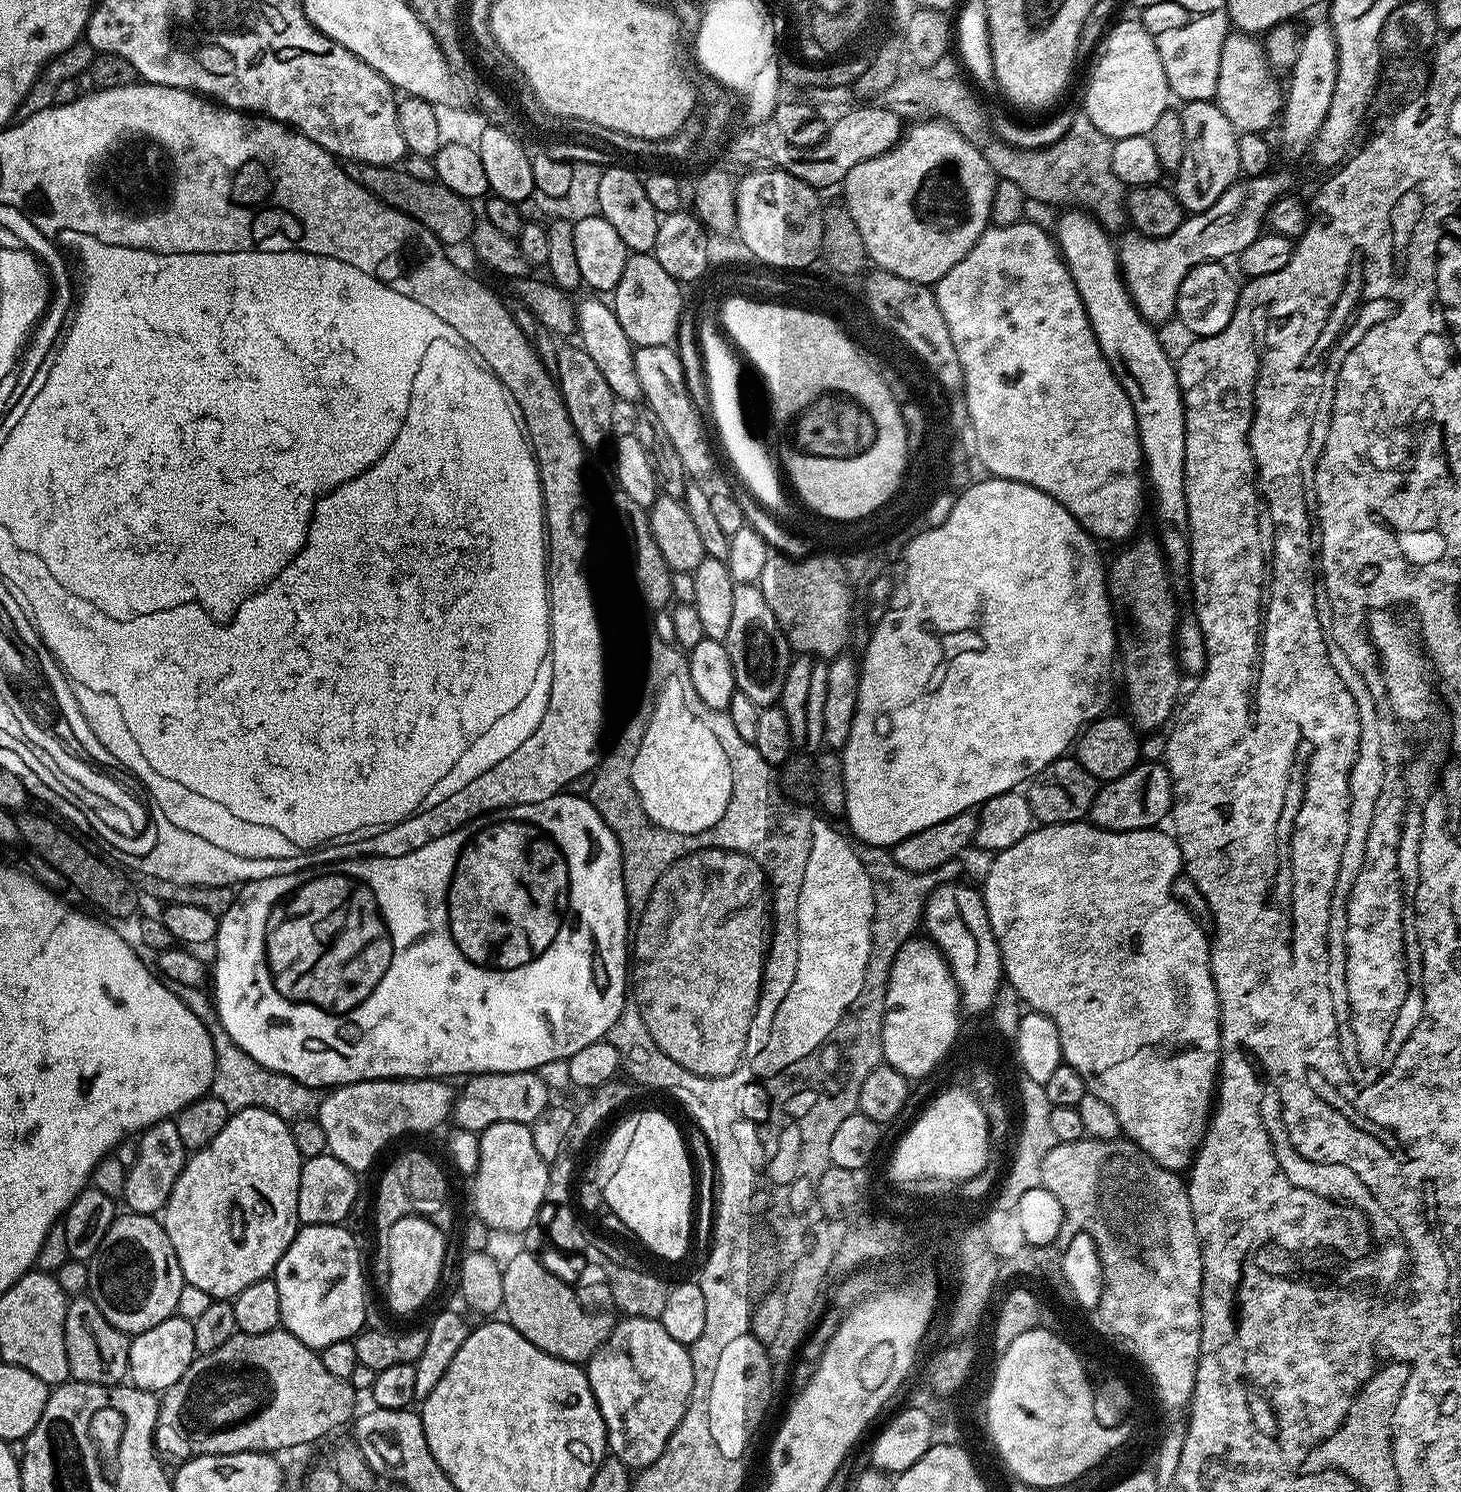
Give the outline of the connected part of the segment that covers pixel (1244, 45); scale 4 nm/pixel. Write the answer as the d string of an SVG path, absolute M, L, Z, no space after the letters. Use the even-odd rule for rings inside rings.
M1239 30L1229 31L1222 46L1222 58L1218 62L1218 86L1214 102L1236 127L1237 133L1263 133L1264 128L1271 126L1275 116L1277 119L1282 100L1276 97L1275 90L1268 85L1268 76L1270 69L1261 41Z

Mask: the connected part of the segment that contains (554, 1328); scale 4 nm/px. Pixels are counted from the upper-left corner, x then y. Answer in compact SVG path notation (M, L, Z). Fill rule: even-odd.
M520 1250L503 1265L502 1309L507 1323L511 1324L522 1338L526 1338L538 1350L571 1364L583 1365L595 1352L600 1351L603 1342L572 1342L572 1291L567 1279L559 1280L535 1251Z

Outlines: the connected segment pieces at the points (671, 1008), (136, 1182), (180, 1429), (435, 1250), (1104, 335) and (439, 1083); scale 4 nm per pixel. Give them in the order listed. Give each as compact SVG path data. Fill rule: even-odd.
M700 852L700 856L688 856L684 864L676 864L664 880L660 880L660 888L656 888L656 896L652 896L652 904L648 904L648 912L644 912L644 924L640 924L640 944L630 944L630 960L640 960L640 964L630 964L630 975L636 980L636 996L640 996L640 1008L644 1008L644 1020L648 1020L648 1028L652 1028L652 1036L660 1040L660 1048L668 1052L668 1056L676 1056L680 1064L688 1064L688 1068L696 1068L696 1072L728 1072L732 1064L740 1057L744 1049L746 1036L750 1026L755 1024L764 1000L766 982L768 982L768 966L776 946L776 924L768 924L768 896L764 896L764 880L760 880L760 872L756 872L756 864L752 860L744 860L744 856L728 856L728 852ZM766 968L766 982L760 980L760 972Z
M172 1118L159 1120L156 1124L152 1124L149 1128L144 1129L143 1132L139 1133L138 1140L140 1140L140 1149L136 1152L136 1161L133 1162L132 1166L130 1164L130 1167L127 1169L122 1200L128 1203L126 1208L129 1213L156 1216L167 1203L172 1193L172 1187L175 1186L175 1182L184 1168L186 1149L182 1146L182 1137L178 1135L178 1126L175 1119Z
M283 1327L275 1328L273 1332L267 1332L266 1334L246 1334L237 1331L224 1345L218 1346L213 1352L197 1355L196 1359L193 1360L190 1367L186 1370L186 1374L182 1374L182 1378L178 1378L178 1382L174 1382L174 1386L170 1386L159 1397L160 1413L156 1419L154 1447L157 1453L165 1454L164 1452L171 1450L173 1440L182 1451L188 1452L184 1454L191 1454L192 1456L238 1454L239 1452L277 1450L276 1448L296 1448L299 1444L312 1444L315 1440L322 1439L327 1432L346 1423L348 1419L351 1421L353 1419L352 1411L356 1408L356 1399L358 1399L358 1393L349 1381L342 1378L334 1378L334 1374L330 1374L326 1370L326 1366L322 1366L320 1353L317 1349L307 1348L301 1340L294 1338L294 1334L290 1334Z
M409 1214L390 1226L386 1233L388 1239L388 1304L404 1316L407 1312L416 1312L432 1296L432 1291L440 1284L440 1271L444 1268L444 1236L438 1226L434 1226L424 1216Z
M1084 211L1062 213L1056 224L1054 239L1080 300L1084 303L1102 354L1108 359L1108 364L1132 403L1136 429L1140 432L1140 450L1146 465L1146 478L1156 487L1156 504L1160 507L1160 516L1170 527L1183 529L1188 522L1184 493L1185 403L1180 397L1176 364L1160 344L1157 329L1132 299L1122 275L1117 245L1112 245L1111 238L1104 233L1100 225L1103 223L1091 211Z
M393 1078L339 1085L320 1101L318 1119L322 1130L326 1130L328 1152L353 1172L363 1174L395 1136L428 1132L447 1116L449 1119L454 1106L454 1088L452 1092L448 1084L451 1083L440 1078Z

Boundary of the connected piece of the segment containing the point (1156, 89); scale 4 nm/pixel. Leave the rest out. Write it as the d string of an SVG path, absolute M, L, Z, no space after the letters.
M1136 18L1114 24L1107 29L1099 45L1100 57L1088 76L1082 112L1094 122L1094 126L1098 126L1098 130L1102 130L1102 134L1118 141L1148 133L1154 122L1158 122L1158 114L1169 111L1170 93L1162 70L1162 58L1158 58L1152 35Z

